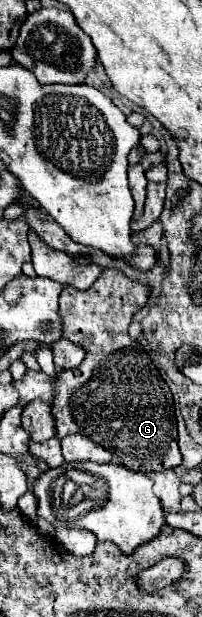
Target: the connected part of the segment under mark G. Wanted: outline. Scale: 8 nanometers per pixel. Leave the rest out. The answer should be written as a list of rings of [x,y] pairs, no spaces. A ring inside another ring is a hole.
[[[108,270],[88,288],[62,292],[60,294],[60,318],[62,318],[62,336],[70,342],[84,348],[86,356],[82,364],[74,370],[62,370],[54,378],[54,400],[52,400],[52,416],[56,438],[62,440],[68,434],[84,434],[102,448],[116,454],[118,462],[136,472],[164,472],[172,470],[182,462],[178,450],[178,434],[176,434],[176,416],[174,416],[174,400],[168,384],[160,378],[152,358],[140,346],[138,340],[130,338],[128,326],[138,310],[148,304],[150,286],[128,278],[120,270]]]

